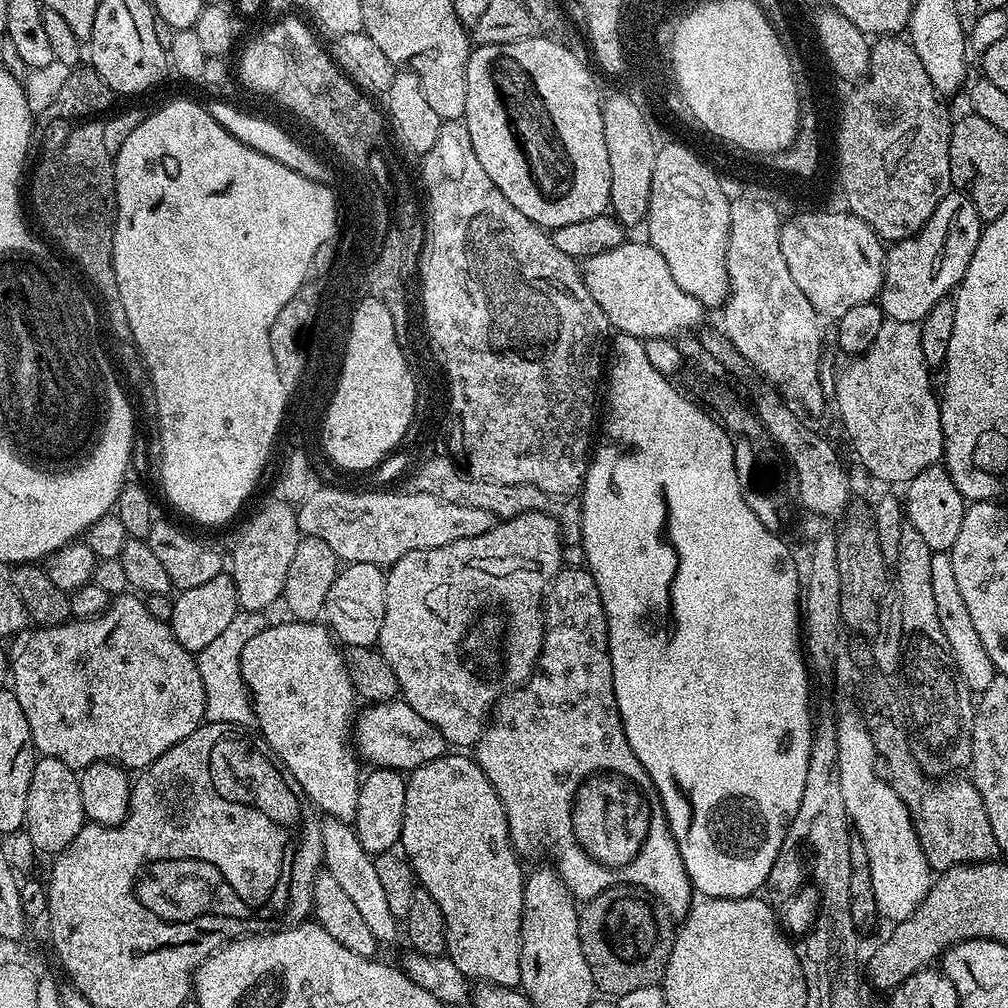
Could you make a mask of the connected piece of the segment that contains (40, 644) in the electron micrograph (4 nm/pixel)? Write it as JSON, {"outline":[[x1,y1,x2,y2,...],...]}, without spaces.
{"outline":[[117,595,109,603,108,609,94,618,85,620,69,618,65,624,49,628,36,626,31,630,19,633,11,641,13,644,12,648,10,647,10,688,18,698,18,706,22,706,22,714,26,714,26,722,30,722,32,741,40,756,58,758,58,762,66,762,66,766,77,770,88,768,91,764,105,762,118,764,125,770,133,770,132,768,143,770,150,767,158,757,164,756,166,750,170,750,170,746,178,746,182,738,190,738,190,734,194,734,194,730,198,730,200,725,205,723,207,698,199,667,196,664,197,657,184,649,182,642,178,642,178,638,174,638,169,621,159,620,154,618,154,614,150,614,147,603,139,595]]}

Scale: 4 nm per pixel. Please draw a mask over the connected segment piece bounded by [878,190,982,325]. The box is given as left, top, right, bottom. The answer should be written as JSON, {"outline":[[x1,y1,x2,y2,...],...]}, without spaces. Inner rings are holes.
{"outline":[[953,190,942,198,938,210,926,221,923,228,917,230,916,235,893,243,887,249,884,262,884,287,880,290,878,303,885,317,894,322,910,322,919,325,921,320,938,306,938,302,945,299,964,279,966,270,970,266,970,258,980,241,982,221,972,199,966,193],[964,216,964,228,952,228,952,219]]}

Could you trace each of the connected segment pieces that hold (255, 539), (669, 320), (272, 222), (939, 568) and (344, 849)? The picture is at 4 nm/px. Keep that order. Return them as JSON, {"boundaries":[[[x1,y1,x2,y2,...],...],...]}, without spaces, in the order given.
{"boundaries":[[[279,498,273,500,273,504,266,505,245,526,244,533,232,548,232,560,230,556,230,575,236,583,240,607,246,611,263,613,275,600,277,603,283,597,286,573,302,538,297,509]],[[626,242,614,250,606,250,606,254,594,254,583,261,582,271,590,298,602,306,609,325,617,333,643,341,679,338,683,332,695,333,705,323,704,305,698,302,698,298,690,298,690,294,674,282,666,258,662,258,652,244]],[[172,100,172,101,170,101,170,102,169,102,169,104,164,104,164,105,162,105,162,106,161,106,161,108,160,108,160,109,158,109,158,110,157,110,157,112,151,112,151,111,149,111,149,112,148,112,148,113,147,113,147,115,145,115,145,118,144,118,144,121,143,121,143,122,142,122,142,126,138,126,138,127,136,127,136,129,134,129,134,130,133,130,133,132,131,132,131,133,130,133,130,138,126,138,126,143,125,143,125,144,124,144,124,145,123,145,123,146,122,146,122,150,118,150,118,151,117,151,117,152,115,152,115,153,114,153,114,167,115,167,115,170,116,170,116,229,115,229,115,230,114,230,114,278,115,278,115,279,116,279,116,281,117,281,117,282,118,282,118,298,119,298,119,299,120,299,120,301,121,301,121,302,122,302,122,306,123,306,123,307,124,307,124,309,126,309,126,322,127,322,127,323,128,323,128,326,127,326,127,329,126,329,126,332,127,332,127,335,128,335,128,334,130,334,130,335,132,335,132,340,133,340,133,342,134,342,134,343,136,343,136,348,137,348,137,350,138,350,138,351,140,351,140,356,141,356,141,358,142,358,142,359,144,359,144,364,145,364,145,366,146,366,146,367,148,367,148,376,149,376,149,378,150,378,150,379,152,379,152,396,153,396,153,398,154,398,154,399,156,399,156,420,157,420,157,422,158,422,158,423,160,423,160,480,161,480,161,482,162,482,162,483,164,483,164,492,165,492,165,494,166,494,166,495,168,495,168,500,169,500,169,502,170,502,170,503,172,503,172,504,173,504,173,506,174,506,174,507,176,507,176,508,177,508,177,510,178,510,178,511,180,511,180,512,181,512,181,514,182,514,182,515,184,515,184,516,189,516,189,518,190,518,190,519,192,519,192,520,197,520,197,522,198,522,198,523,200,523,200,524,224,524,224,523,226,523,226,522,227,522,227,520,228,520,228,519,230,519,230,518,231,518,231,516,232,516,232,515,234,515,234,514,235,514,235,512,236,512,236,511,238,511,238,510,239,510,239,508,240,508,240,507,242,507,242,506,243,506,243,504,244,504,244,503,246,503,246,502,247,502,247,500,248,500,248,495,250,495,250,494,251,494,251,492,252,492,252,491,254,491,254,490,255,490,255,488,256,488,256,483,258,483,258,482,259,482,259,480,260,480,260,475,262,475,262,474,263,474,263,472,264,472,264,467,266,467,266,466,267,466,267,464,268,464,268,459,270,459,270,458,271,458,271,456,272,456,272,447,274,447,274,446,275,446,275,444,276,444,276,436,278,436,278,435,281,435,281,432,282,432,282,428,280,428,280,427,279,427,279,426,277,426,277,425,276,425,276,419,277,419,277,418,279,418,279,417,281,417,281,416,280,416,280,415,279,415,279,414,278,414,278,406,279,406,279,405,280,405,280,404,281,404,281,402,282,402,282,399,283,399,283,397,284,397,284,393,279,393,279,392,278,392,278,382,277,382,277,380,276,380,276,378,275,378,275,368,274,368,274,367,273,367,273,365,272,365,272,364,271,364,271,363,272,363,272,358,271,358,271,357,270,357,270,353,268,353,268,342,269,342,269,340,268,340,268,332,269,332,269,331,270,331,270,329,269,329,269,323,270,323,270,322,271,322,271,320,273,320,273,318,275,318,275,316,276,316,276,312,277,312,277,309,278,309,278,306,279,306,279,305,282,305,282,304,284,304,284,300,288,300,288,298,287,298,287,295,291,295,291,294,292,294,292,292,293,292,293,291,295,291,295,290,296,290,296,287,295,287,295,285,296,285,296,284,299,284,299,281,300,281,300,276,301,276,301,275,302,275,302,266,306,266,306,263,307,263,307,261,308,261,308,259,310,259,310,252,311,252,311,251,315,251,315,250,316,250,316,247,317,247,317,245,318,245,318,242,321,242,321,241,324,241,324,240,325,240,325,237,324,237,324,232,328,232,328,220,330,220,330,193,329,193,329,192,323,192,323,191,322,191,322,189,320,189,320,186,321,186,321,183,320,183,320,182,318,182,318,181,316,181,316,180,311,180,311,178,309,178,309,177,306,177,306,176,303,176,303,175,302,175,302,174,300,174,300,173,298,173,298,172,295,172,295,170,294,170,294,169,290,169,290,168,288,168,288,167,286,167,286,165,282,165,282,164,280,164,280,163,279,163,279,162,278,162,278,161,276,161,276,160,273,160,273,159,272,159,272,158,270,158,270,157,266,157,266,156,264,156,264,155,262,155,262,153,258,153,258,152,256,152,256,151,254,151,254,149,252,149,252,148,251,148,251,147,250,147,250,146,248,146,248,145,246,145,246,144,243,144,243,142,242,142,242,141,239,141,239,140,238,140,238,138,236,138,236,137,232,137,232,136,231,136,231,135,230,135,230,134,229,134,229,133,228,133,228,132,227,132,227,131,226,131,226,130,225,130,225,129,223,129,223,128,222,128,222,126,220,126,220,125,219,125,219,124,218,124,218,122,216,122,216,121,215,121,215,120,214,120,214,118,210,118,210,114,208,114,208,113,207,113,207,110,206,110,206,108,205,108,205,105,204,105,204,104,203,104,203,103,200,103,200,104,195,104,195,102,194,102,194,101,192,101,192,100]],[[933,552,930,570,934,574,934,602,938,605,938,622,942,626,942,634,946,634,948,651,952,653,952,663,956,665,956,675,969,693,982,693,988,689,990,682,994,682,998,673,994,662,990,662,990,654,986,654,986,646,982,646,982,638,978,638,978,630,970,619,970,610,966,610,962,590,958,590,951,555,947,552]],[[325,817,321,821,320,833,323,844,322,864,325,871,330,873,332,878,337,879,338,886,341,886,349,895,349,899,352,899,354,906,365,919,366,926,373,931,377,943,384,945,394,941,398,934,400,935,399,923,390,912,386,894,379,884,375,859,362,850,355,829,347,821]]]}

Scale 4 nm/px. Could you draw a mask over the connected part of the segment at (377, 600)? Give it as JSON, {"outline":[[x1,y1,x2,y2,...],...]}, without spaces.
{"outline":[[348,564,337,571,334,586,326,594,322,616,341,645,370,648,379,641,382,618,386,614,385,575,385,569,378,564]]}

